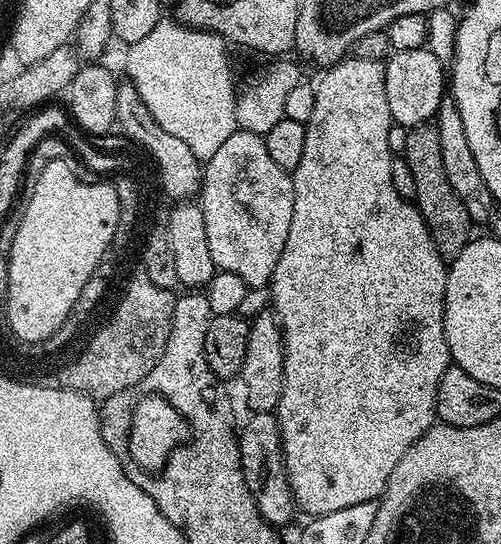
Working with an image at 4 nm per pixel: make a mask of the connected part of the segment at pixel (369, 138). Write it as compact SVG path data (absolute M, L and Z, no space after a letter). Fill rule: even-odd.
M346 57L340 63L333 64L324 72L325 75L317 83L317 92L313 95L313 112L307 118L305 140L303 141L303 157L299 157L299 165L291 173L295 185L295 213L291 213L291 233L287 233L287 245L283 245L283 253L279 257L279 265L275 265L275 273L268 284L271 296L271 310L277 317L277 323L281 327L281 335L285 338L285 352L283 353L283 393L279 397L275 408L275 414L279 421L279 433L281 434L281 448L285 458L285 472L289 488L293 494L293 502L298 508L306 511L306 516L312 517L323 513L335 513L335 509L347 509L347 505L363 505L363 501L377 501L385 494L385 486L395 470L395 465L403 458L403 453L427 433L429 427L434 426L437 419L437 390L443 373L451 365L449 346L445 336L445 276L447 274L446 260L441 258L439 249L435 249L435 241L431 241L431 233L423 221L423 217L417 212L416 206L410 200L404 199L395 189L391 181L391 165L395 158L394 152L389 152L389 130L394 130L395 124L391 117L391 109L387 109L387 93L385 92L385 64L380 59L358 59Z

